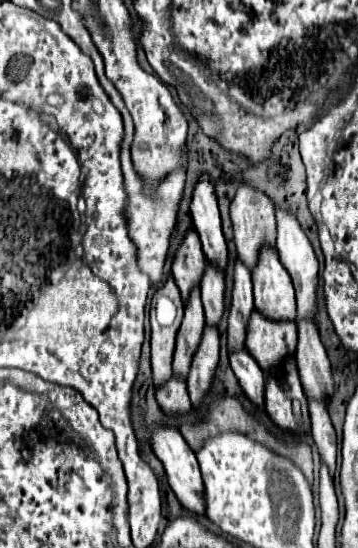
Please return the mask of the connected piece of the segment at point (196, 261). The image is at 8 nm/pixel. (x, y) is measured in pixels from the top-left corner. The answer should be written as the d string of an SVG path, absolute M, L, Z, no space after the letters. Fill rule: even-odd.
M189 229L181 247L175 253L173 267L171 267L171 273L173 273L173 279L179 287L183 305L187 305L191 289L201 285L205 265L207 265L207 259L203 257L199 235L193 229Z

